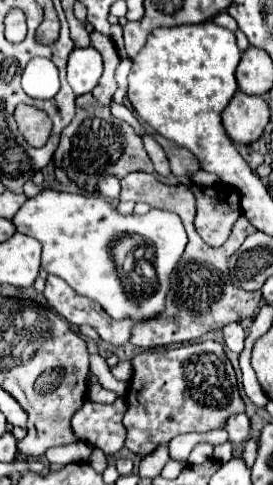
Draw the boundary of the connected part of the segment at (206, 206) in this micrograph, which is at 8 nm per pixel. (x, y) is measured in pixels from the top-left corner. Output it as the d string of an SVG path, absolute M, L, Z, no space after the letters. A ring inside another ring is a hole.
M221 183L213 187L191 185L197 197L197 217L195 227L201 239L213 247L219 247L227 241L231 227L241 215L241 195L233 187ZM227 189L227 197L225 197Z

